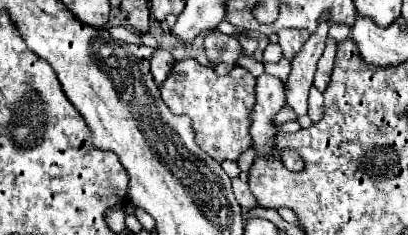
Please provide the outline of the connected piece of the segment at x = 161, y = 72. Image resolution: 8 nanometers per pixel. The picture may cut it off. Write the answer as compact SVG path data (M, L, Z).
M157 47L157 49L153 51L153 57L151 57L151 73L153 73L153 79L155 79L157 83L163 83L163 81L167 79L167 75L169 75L173 63L175 63L173 55L171 55L169 51Z

